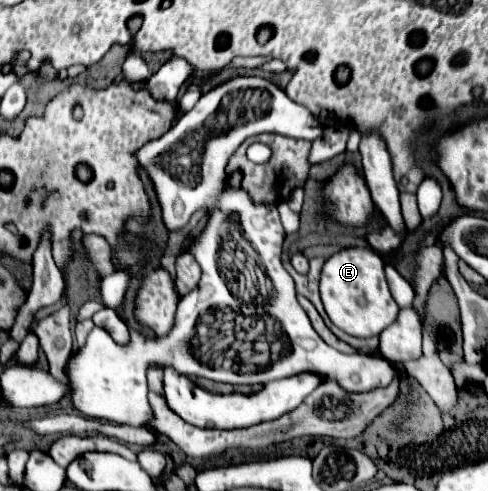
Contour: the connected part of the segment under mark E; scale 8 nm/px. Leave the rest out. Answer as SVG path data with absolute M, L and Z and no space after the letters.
M347 248L333 254L321 272L321 300L329 320L343 332L357 338L379 336L393 320L397 318L399 306L395 304L385 272L385 264L381 256L365 248Z

